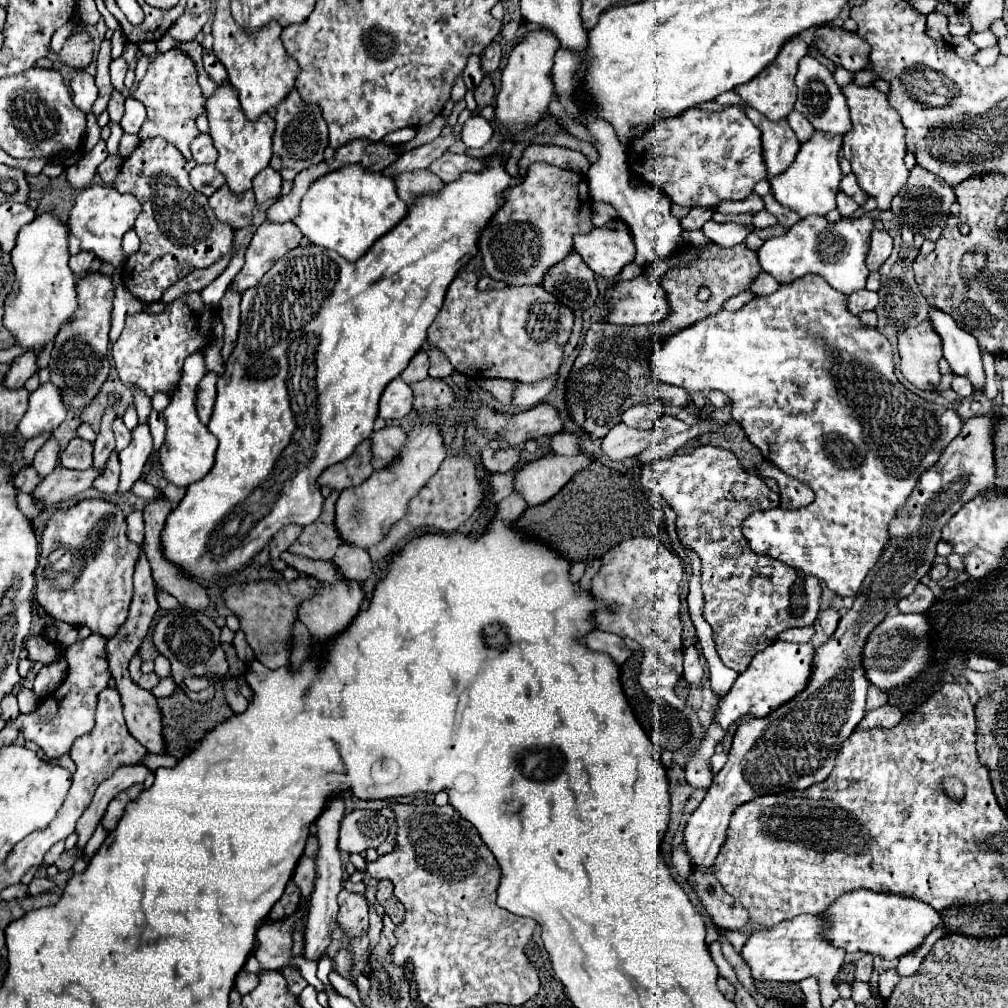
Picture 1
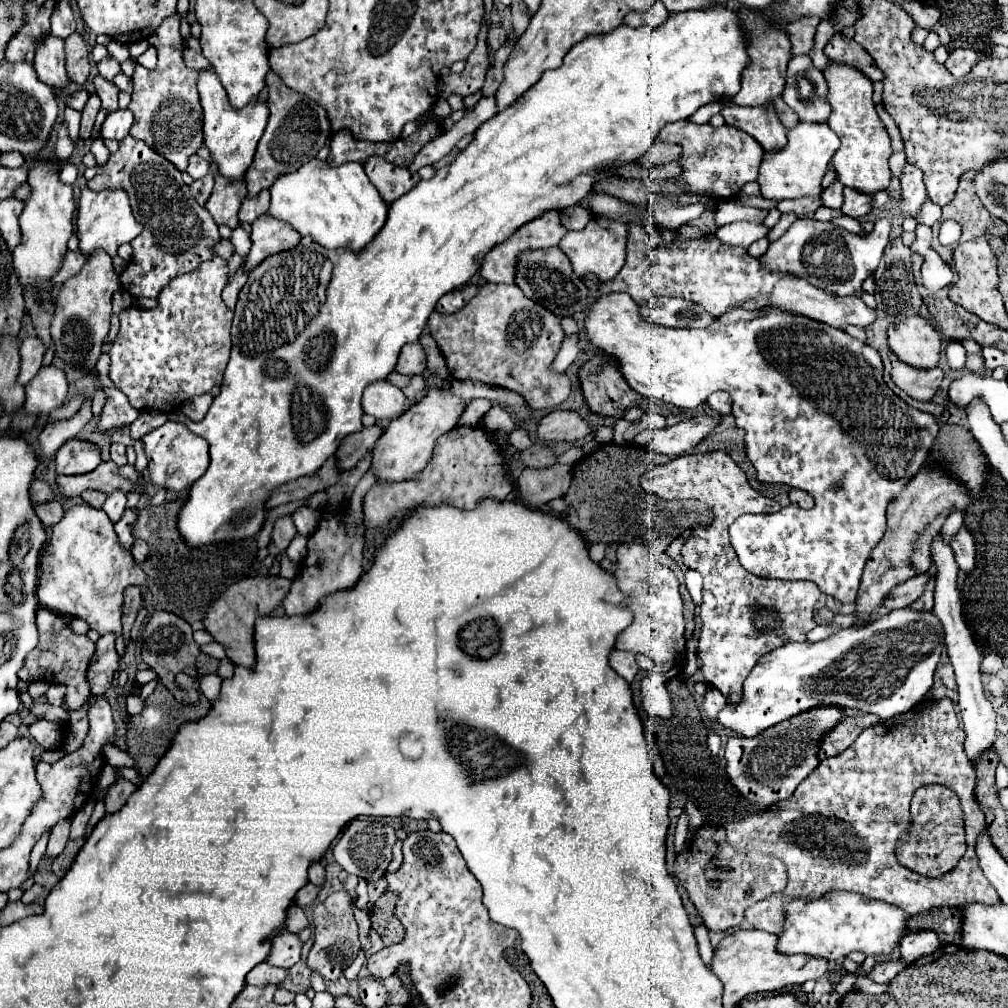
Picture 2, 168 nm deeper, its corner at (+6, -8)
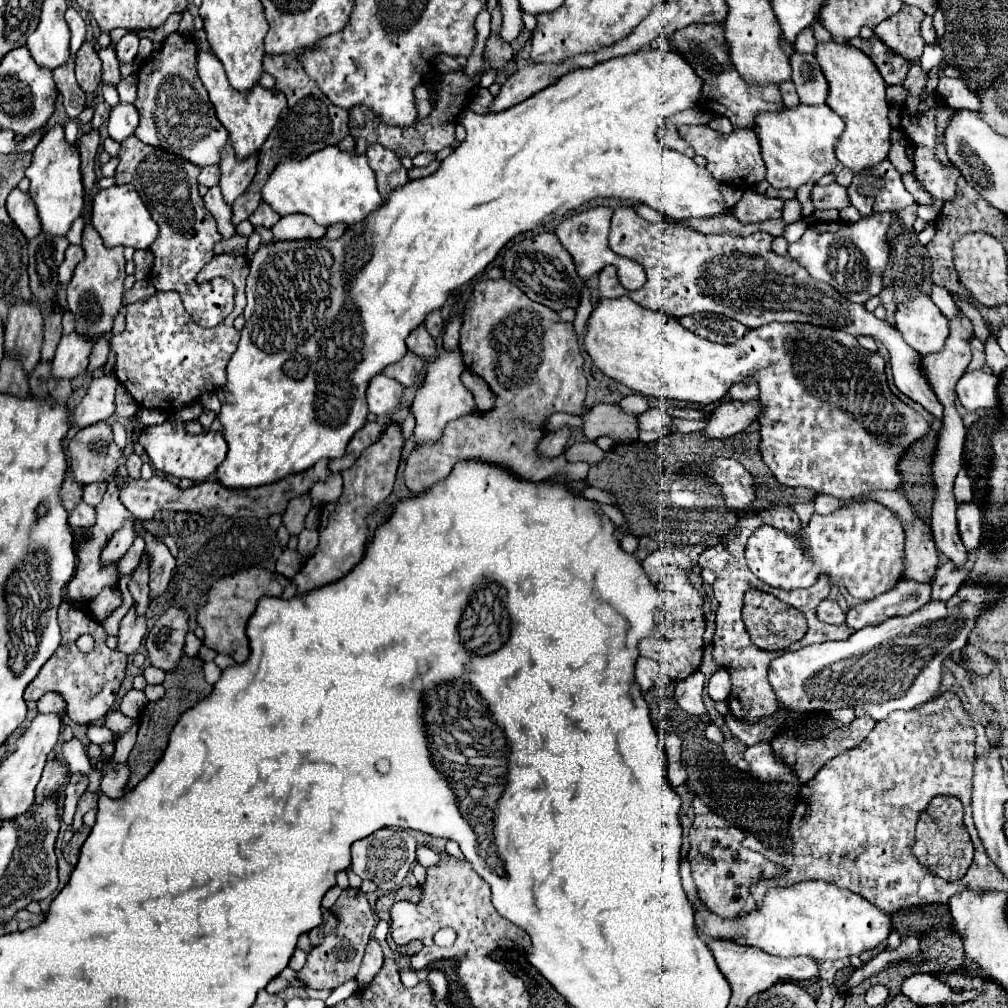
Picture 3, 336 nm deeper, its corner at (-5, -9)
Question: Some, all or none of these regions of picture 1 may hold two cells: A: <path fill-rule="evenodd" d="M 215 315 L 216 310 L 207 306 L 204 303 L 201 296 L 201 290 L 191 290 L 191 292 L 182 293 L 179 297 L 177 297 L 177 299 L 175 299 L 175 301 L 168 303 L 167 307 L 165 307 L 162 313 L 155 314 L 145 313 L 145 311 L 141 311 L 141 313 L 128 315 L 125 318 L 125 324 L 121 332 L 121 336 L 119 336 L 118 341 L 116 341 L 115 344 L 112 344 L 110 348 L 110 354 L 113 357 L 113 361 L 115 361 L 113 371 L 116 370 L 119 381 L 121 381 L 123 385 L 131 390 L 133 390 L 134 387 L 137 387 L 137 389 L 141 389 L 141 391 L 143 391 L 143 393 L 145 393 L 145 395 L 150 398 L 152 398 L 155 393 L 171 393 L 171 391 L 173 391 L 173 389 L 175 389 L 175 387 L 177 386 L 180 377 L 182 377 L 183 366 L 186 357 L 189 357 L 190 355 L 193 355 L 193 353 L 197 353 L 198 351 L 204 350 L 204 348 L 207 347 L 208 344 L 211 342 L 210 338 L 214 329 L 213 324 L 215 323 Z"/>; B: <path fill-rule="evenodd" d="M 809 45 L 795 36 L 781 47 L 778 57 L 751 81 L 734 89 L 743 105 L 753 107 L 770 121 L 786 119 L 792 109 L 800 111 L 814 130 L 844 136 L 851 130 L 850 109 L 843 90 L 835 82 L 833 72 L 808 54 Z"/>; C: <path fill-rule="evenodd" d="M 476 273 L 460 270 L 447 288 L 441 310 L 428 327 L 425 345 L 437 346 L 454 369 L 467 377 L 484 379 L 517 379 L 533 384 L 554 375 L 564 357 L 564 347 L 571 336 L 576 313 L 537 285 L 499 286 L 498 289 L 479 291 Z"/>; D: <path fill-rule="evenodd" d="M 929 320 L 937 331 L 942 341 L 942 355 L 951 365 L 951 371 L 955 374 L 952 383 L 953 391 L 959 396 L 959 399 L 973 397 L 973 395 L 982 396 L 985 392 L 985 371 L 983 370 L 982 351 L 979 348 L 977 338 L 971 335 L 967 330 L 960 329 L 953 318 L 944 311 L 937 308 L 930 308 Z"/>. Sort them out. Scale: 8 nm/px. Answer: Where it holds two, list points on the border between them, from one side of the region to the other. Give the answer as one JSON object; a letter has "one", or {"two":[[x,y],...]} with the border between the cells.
{"A":"one","B":{"two":[[807,54],[798,61],[794,74],[796,89],[794,108]]},"C":"one","D":{"two":[[955,376],[964,376],[971,384],[973,394]]}}

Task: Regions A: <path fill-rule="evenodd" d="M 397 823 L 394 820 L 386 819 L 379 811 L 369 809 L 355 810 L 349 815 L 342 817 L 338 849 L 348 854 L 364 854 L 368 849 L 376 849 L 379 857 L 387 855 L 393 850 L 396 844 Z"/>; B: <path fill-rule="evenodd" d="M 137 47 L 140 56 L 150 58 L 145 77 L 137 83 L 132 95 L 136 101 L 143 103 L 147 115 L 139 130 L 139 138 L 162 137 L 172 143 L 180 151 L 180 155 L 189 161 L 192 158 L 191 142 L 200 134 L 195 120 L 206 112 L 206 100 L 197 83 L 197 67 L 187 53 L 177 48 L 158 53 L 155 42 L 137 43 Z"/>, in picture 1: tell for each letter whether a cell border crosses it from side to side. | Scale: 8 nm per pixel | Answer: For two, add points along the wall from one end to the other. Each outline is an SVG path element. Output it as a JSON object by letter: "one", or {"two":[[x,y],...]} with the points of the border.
{"A":{"two":[[388,819],[386,821],[388,834],[377,849]]},"B":"one"}

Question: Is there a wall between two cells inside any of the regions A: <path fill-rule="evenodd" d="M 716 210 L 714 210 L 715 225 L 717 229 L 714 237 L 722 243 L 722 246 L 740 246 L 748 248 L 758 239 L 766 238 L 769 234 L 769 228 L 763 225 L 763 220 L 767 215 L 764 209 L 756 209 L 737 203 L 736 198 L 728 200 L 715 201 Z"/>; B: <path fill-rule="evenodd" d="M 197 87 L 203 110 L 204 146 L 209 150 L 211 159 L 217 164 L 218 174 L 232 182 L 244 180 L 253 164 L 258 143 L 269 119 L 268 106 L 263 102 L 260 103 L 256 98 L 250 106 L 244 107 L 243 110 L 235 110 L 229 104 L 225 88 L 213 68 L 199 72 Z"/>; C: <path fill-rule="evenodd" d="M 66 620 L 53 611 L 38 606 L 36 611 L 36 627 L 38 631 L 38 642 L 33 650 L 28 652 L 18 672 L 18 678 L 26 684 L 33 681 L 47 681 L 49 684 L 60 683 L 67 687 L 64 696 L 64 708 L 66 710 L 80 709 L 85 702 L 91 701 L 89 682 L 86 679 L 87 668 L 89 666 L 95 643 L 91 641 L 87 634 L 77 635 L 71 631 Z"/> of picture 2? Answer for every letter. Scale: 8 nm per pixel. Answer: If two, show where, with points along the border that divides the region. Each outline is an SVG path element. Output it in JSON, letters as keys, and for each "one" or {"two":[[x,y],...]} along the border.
{"A":{"two":[[761,224],[740,220],[717,227]]},"B":"one","C":"one"}

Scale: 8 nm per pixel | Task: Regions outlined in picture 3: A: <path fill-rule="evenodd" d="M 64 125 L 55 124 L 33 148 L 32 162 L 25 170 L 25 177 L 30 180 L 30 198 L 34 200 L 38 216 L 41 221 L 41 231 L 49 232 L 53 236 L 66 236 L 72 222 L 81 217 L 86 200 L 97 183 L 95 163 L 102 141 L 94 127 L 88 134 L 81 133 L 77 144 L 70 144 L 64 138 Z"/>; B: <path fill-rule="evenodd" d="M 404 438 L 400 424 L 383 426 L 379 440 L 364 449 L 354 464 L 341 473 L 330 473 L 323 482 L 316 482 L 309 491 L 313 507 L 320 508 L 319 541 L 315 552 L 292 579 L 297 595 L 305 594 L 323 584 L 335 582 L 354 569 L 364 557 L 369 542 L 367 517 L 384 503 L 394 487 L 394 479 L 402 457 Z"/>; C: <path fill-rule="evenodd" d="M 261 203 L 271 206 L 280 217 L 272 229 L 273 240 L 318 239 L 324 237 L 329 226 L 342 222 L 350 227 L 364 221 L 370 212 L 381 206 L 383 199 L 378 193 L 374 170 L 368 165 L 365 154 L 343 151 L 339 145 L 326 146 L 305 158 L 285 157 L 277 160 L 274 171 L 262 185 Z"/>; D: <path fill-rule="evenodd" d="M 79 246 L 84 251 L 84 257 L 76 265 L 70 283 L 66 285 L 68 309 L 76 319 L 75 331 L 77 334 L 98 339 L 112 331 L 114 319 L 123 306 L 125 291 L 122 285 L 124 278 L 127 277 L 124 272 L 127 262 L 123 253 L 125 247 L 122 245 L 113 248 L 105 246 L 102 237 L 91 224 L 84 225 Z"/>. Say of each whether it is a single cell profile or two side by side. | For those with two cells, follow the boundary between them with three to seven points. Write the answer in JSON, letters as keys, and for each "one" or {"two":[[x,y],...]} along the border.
{"A":{"two":[[77,144],[81,183],[84,195],[87,198]]},"B":{"two":[[341,473],[341,493],[335,500],[326,503],[320,508]]},"C":{"two":[[281,217],[289,213],[305,213],[317,223],[326,227]]},"D":"one"}

